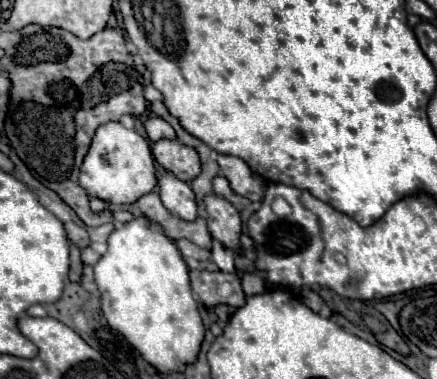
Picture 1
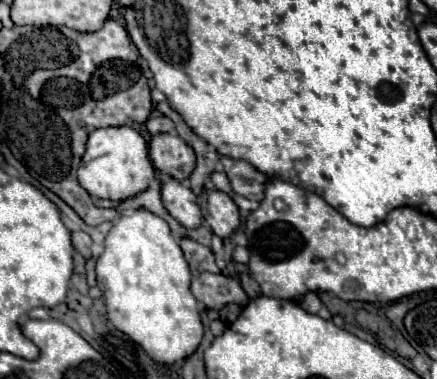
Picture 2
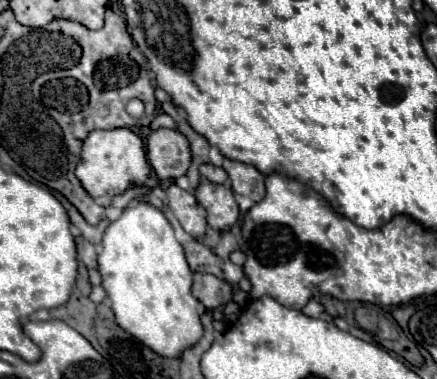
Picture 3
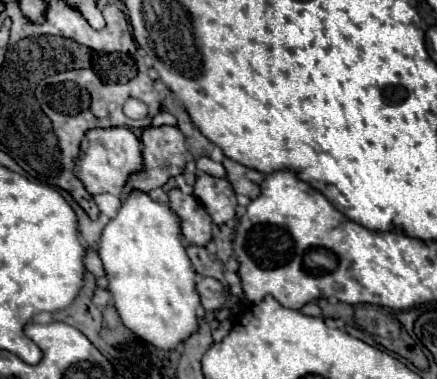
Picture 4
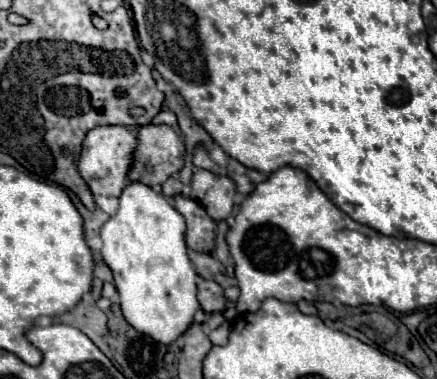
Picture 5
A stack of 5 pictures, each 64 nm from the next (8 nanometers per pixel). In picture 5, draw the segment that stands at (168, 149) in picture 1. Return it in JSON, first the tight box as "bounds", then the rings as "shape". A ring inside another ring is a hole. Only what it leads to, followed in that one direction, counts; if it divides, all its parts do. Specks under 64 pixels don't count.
{"bounds":[128,124,184,189],"shape":[[[166,124],[140,126],[136,140],[138,140],[138,144],[132,154],[132,166],[128,172],[128,178],[132,182],[142,182],[146,186],[158,189],[164,180],[168,180],[172,174],[180,172],[180,168],[184,166],[184,144],[172,126],[166,126]]]}

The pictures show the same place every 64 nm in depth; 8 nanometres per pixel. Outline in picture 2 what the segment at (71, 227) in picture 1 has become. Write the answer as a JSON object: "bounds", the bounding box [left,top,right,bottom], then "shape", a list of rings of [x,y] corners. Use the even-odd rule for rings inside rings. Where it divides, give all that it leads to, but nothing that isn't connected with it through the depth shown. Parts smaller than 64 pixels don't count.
{"bounds":[72,232,92,260],"shape":[[[76,232],[76,234],[72,234],[72,244],[74,244],[74,248],[76,248],[86,260],[92,256],[92,250],[90,250],[92,240],[90,240],[90,236],[88,236],[86,232]]]}

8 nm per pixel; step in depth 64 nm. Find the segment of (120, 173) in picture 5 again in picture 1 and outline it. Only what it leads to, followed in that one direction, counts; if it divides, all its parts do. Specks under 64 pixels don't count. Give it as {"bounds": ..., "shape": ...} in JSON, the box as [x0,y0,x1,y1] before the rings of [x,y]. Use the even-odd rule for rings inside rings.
{"bounds":[80,122,156,204],"shape":[[[120,122],[102,124],[80,166],[80,186],[90,196],[102,198],[110,204],[130,204],[152,192],[156,186],[156,168],[148,142],[136,130],[124,128]]]}

